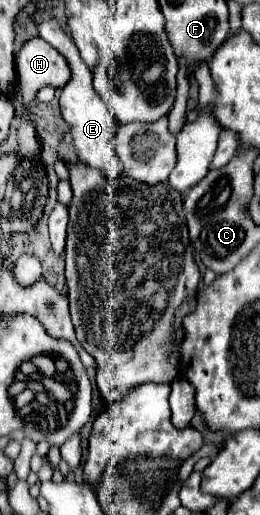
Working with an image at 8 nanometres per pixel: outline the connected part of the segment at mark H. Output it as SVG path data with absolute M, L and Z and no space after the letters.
M33 38L21 48L16 55L16 67L21 77L23 98L28 105L35 99L39 88L63 88L71 78L65 56L43 38Z

